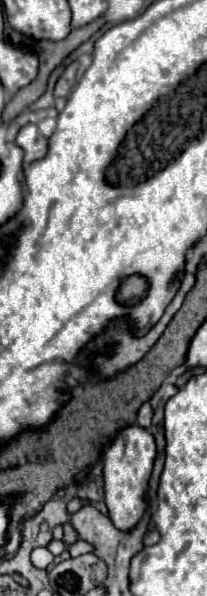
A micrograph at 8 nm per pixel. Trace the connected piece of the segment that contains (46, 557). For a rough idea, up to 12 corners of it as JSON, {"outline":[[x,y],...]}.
{"outline":[[40,547],[32,551],[32,563],[46,569],[54,557],[48,549]]}

